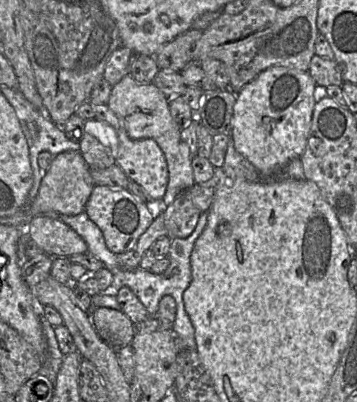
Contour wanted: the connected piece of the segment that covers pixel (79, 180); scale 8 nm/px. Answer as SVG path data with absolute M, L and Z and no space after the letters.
M69 150L53 157L41 180L37 195L31 208L31 217L47 211L55 211L64 215L77 215L85 211L86 203L95 184L90 175L90 167L85 162L80 151Z

